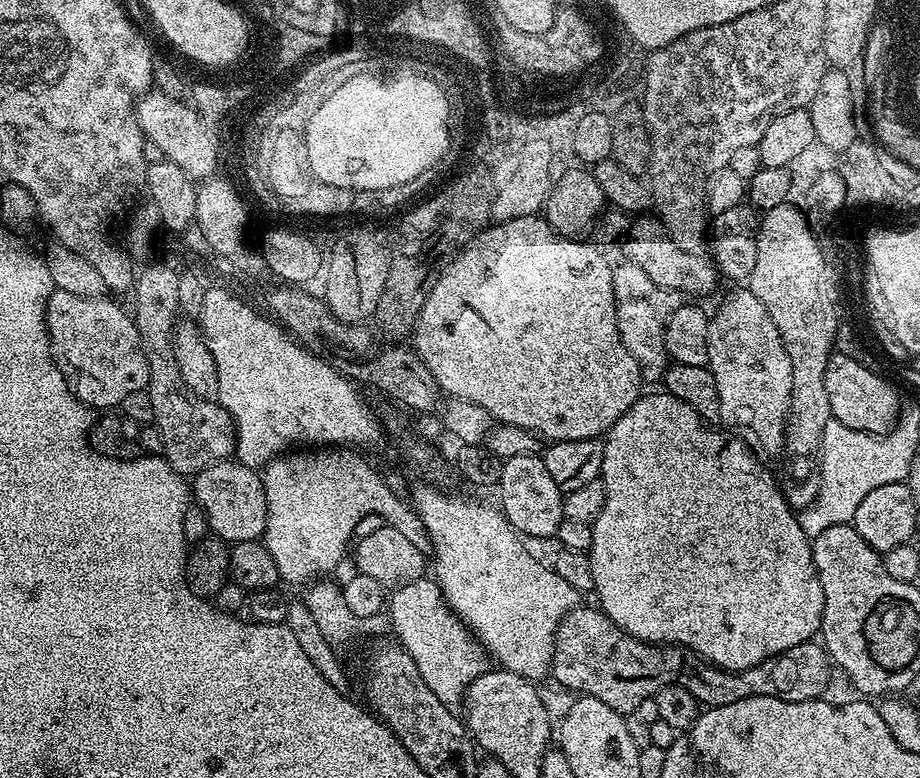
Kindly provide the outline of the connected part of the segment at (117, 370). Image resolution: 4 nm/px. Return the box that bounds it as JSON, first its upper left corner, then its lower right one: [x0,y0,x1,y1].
[44,290,148,410]

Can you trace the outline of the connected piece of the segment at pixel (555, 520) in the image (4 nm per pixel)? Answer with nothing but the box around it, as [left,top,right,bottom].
[498,455,564,540]

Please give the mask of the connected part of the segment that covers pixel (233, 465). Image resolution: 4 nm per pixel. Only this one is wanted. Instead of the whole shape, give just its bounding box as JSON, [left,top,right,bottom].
[190,460,266,544]

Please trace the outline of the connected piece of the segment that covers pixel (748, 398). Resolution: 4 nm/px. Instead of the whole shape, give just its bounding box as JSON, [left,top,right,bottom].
[706,286,793,454]

